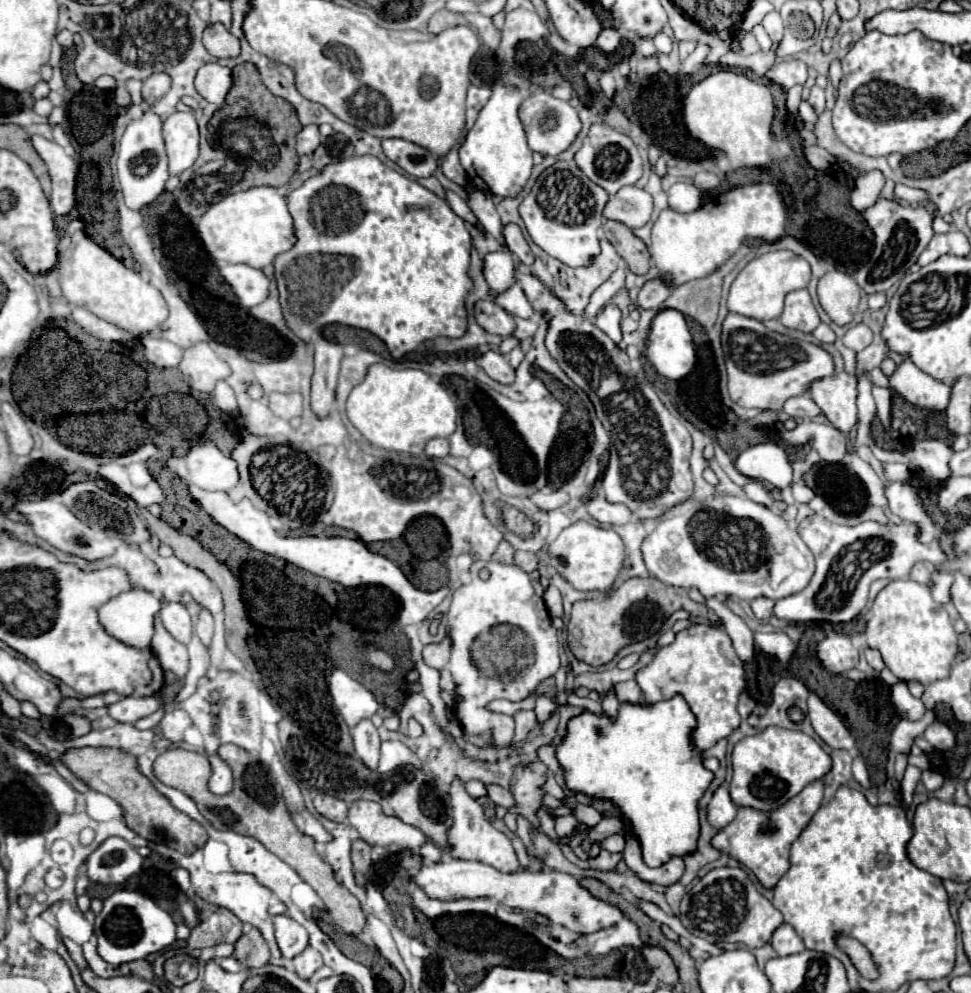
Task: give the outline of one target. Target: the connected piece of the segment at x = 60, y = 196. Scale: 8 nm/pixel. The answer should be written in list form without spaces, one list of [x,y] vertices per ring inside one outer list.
[[[40,135],[32,137],[32,145],[36,153],[42,157],[42,161],[46,163],[52,179],[50,205],[54,213],[68,215],[70,209],[74,207],[74,185],[76,185],[76,173],[78,173],[76,161],[70,155],[66,155],[66,151],[60,145]]]

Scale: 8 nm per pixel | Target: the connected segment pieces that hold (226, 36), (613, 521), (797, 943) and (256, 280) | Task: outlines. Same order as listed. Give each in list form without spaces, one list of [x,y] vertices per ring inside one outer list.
[[[222,23],[208,25],[202,41],[204,41],[204,47],[208,49],[208,53],[218,59],[240,55],[240,41],[234,35],[230,35],[230,31]]]
[[[606,499],[602,501],[588,501],[588,513],[602,525],[624,525],[632,519],[632,513],[628,511],[628,507],[620,505],[620,503],[608,503]]]
[[[782,923],[774,931],[770,943],[772,943],[772,947],[774,947],[774,951],[778,955],[794,955],[794,953],[802,953],[806,949],[802,939],[800,939],[800,935],[788,923]]]
[[[222,265],[220,275],[232,287],[242,309],[254,307],[268,297],[268,279],[260,269],[248,265]]]

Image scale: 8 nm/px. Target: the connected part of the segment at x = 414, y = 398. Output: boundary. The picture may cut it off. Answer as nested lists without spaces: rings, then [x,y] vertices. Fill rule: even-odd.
[[[376,363],[376,365],[368,367],[368,373],[366,373],[364,381],[358,383],[348,397],[346,413],[348,413],[350,423],[374,447],[388,449],[388,451],[404,451],[404,453],[412,453],[412,455],[422,453],[430,439],[452,435],[454,429],[456,429],[456,417],[458,417],[456,403],[452,401],[448,391],[442,385],[434,383],[424,371],[418,371],[418,369],[390,369],[384,363]]]

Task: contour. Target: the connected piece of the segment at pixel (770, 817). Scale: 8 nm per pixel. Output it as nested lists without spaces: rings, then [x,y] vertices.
[[[818,779],[814,783],[808,783],[794,799],[778,807],[778,811],[754,811],[752,807],[738,807],[736,819],[712,837],[712,847],[740,861],[746,869],[750,869],[756,875],[762,887],[772,889],[776,881],[788,871],[790,845],[798,839],[800,831],[818,811],[822,803],[822,795],[824,795],[824,781]]]

